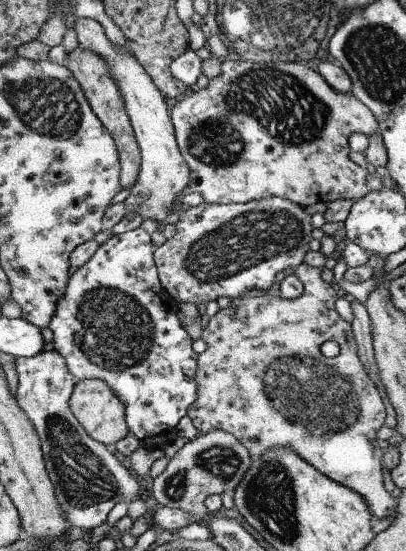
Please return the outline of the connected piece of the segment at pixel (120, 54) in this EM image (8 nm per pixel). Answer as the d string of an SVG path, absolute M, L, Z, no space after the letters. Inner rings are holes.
M78 19L71 21L70 27L76 31L80 49L94 51L106 61L106 67L122 95L122 101L124 101L124 107L126 107L126 113L140 149L140 173L136 185L132 187L130 195L124 201L124 209L126 212L137 213L143 220L158 221L162 230L168 214L172 212L171 208L174 206L176 197L186 189L190 182L189 168L176 142L170 113L171 103L162 96L150 75L146 73L146 69L140 65L129 49L116 47L106 37L104 27L98 21Z

